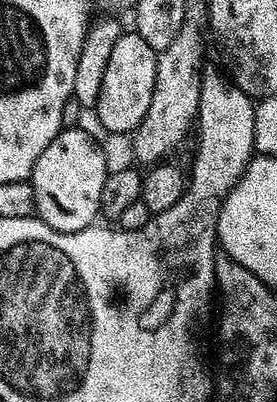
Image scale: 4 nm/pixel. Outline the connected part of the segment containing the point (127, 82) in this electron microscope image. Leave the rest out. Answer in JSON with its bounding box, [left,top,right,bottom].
[97,34,158,133]

